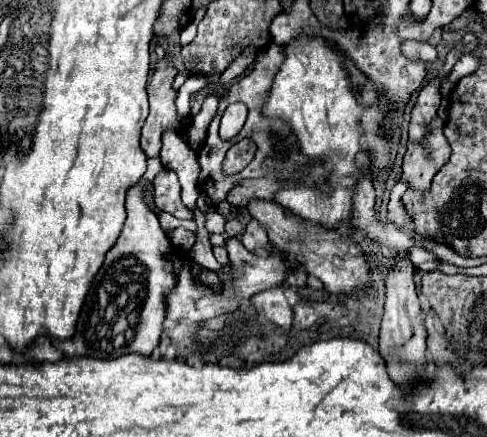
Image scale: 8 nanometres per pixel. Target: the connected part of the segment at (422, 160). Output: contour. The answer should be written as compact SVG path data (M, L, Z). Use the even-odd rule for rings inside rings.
M437 116L435 122L431 122L431 130L427 132L425 142L407 144L401 178L407 180L409 186L427 190L431 184L431 178L449 160L451 148L443 134L443 126L445 126L445 122Z

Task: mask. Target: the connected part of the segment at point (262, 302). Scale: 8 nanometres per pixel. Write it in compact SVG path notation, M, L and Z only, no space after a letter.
M281 288L275 290L267 290L267 292L259 292L251 298L251 304L255 306L257 314L267 318L269 322L277 324L283 330L291 328L291 320L293 320L293 310L283 294Z

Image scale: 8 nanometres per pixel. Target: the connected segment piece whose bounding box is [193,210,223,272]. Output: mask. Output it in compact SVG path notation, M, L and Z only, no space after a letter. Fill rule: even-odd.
M195 212L195 222L197 222L197 228L199 228L199 238L193 246L193 258L199 266L203 268L209 268L213 272L223 272L223 266L215 260L213 252L211 252L211 244L209 244L209 232L205 230L205 216L203 212Z

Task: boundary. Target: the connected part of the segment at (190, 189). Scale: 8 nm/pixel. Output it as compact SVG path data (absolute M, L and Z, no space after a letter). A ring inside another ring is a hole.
M169 130L163 134L161 162L165 166L171 166L171 170L179 176L179 182L183 188L183 204L187 208L193 208L199 196L197 152L191 150L191 146L181 138L181 134L177 134L175 130Z

